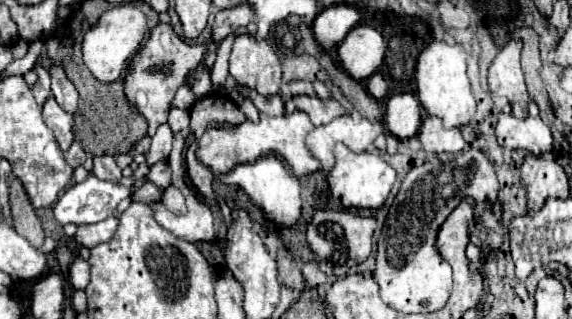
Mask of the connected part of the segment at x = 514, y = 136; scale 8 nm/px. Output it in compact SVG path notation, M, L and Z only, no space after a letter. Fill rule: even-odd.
M531 101L529 115L517 119L507 111L501 111L497 123L497 141L507 149L527 149L533 155L541 155L553 149L553 137L549 127L539 117L537 105Z

